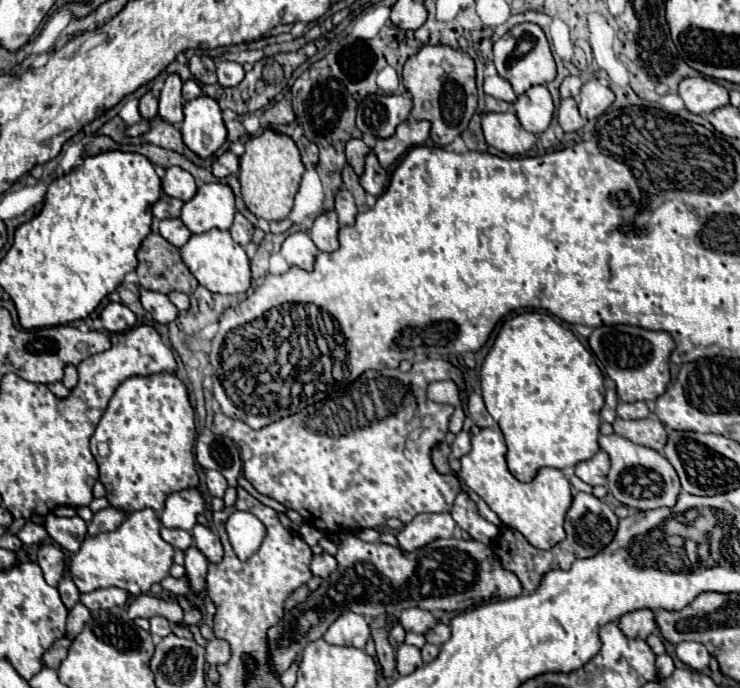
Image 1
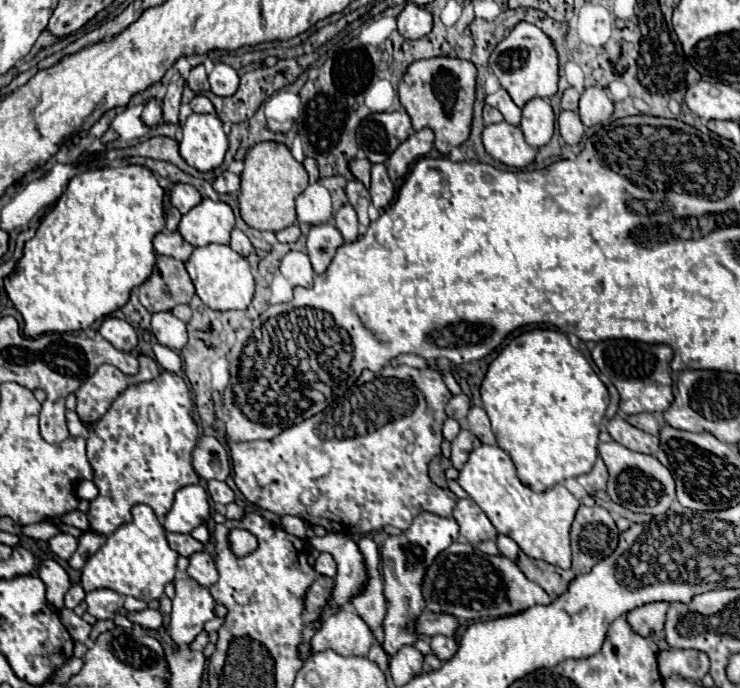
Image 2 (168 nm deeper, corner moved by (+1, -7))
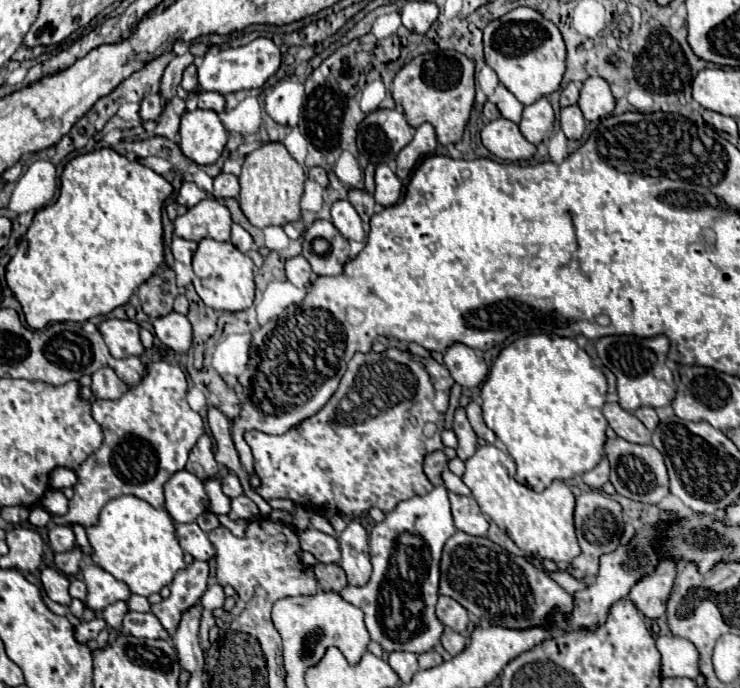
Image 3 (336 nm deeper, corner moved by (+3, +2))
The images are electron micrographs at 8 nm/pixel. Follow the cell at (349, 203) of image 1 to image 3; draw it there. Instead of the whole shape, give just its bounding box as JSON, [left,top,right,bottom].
[332,201,366,241]

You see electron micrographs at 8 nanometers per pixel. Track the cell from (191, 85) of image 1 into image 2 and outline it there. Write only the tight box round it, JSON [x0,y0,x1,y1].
[190,94,214,114]

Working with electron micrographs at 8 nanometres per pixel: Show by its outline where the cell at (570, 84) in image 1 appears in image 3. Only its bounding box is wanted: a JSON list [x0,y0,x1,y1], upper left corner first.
[560,83,580,107]

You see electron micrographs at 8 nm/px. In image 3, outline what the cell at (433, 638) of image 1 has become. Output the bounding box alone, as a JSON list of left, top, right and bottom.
[440,629,466,657]

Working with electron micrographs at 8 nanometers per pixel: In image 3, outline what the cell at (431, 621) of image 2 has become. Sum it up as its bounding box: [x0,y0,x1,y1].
[436,597,468,633]

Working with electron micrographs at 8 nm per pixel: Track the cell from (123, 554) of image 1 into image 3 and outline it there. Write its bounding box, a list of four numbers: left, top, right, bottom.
[85,495,184,595]

